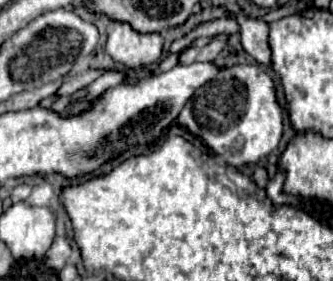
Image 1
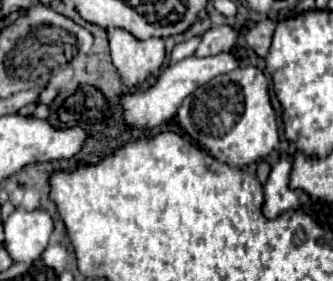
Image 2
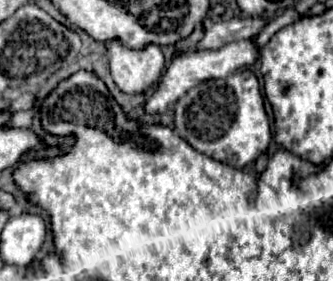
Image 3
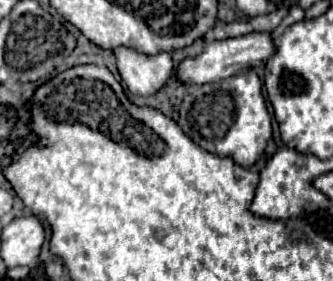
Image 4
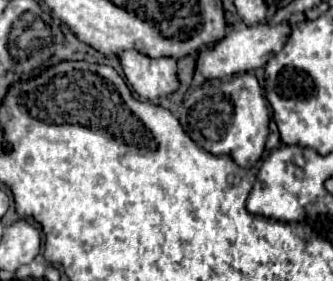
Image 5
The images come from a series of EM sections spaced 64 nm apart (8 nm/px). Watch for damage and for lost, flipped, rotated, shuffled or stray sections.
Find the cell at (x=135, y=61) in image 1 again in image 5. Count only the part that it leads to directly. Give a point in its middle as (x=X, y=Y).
(x=152, y=78)

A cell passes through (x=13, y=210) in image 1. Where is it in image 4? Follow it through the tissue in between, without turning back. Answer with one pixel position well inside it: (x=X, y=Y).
(x=22, y=241)

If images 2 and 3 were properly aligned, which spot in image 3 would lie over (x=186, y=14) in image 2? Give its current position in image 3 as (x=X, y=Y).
(x=182, y=15)

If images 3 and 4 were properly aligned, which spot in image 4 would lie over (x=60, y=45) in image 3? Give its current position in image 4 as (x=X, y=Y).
(x=64, y=44)

